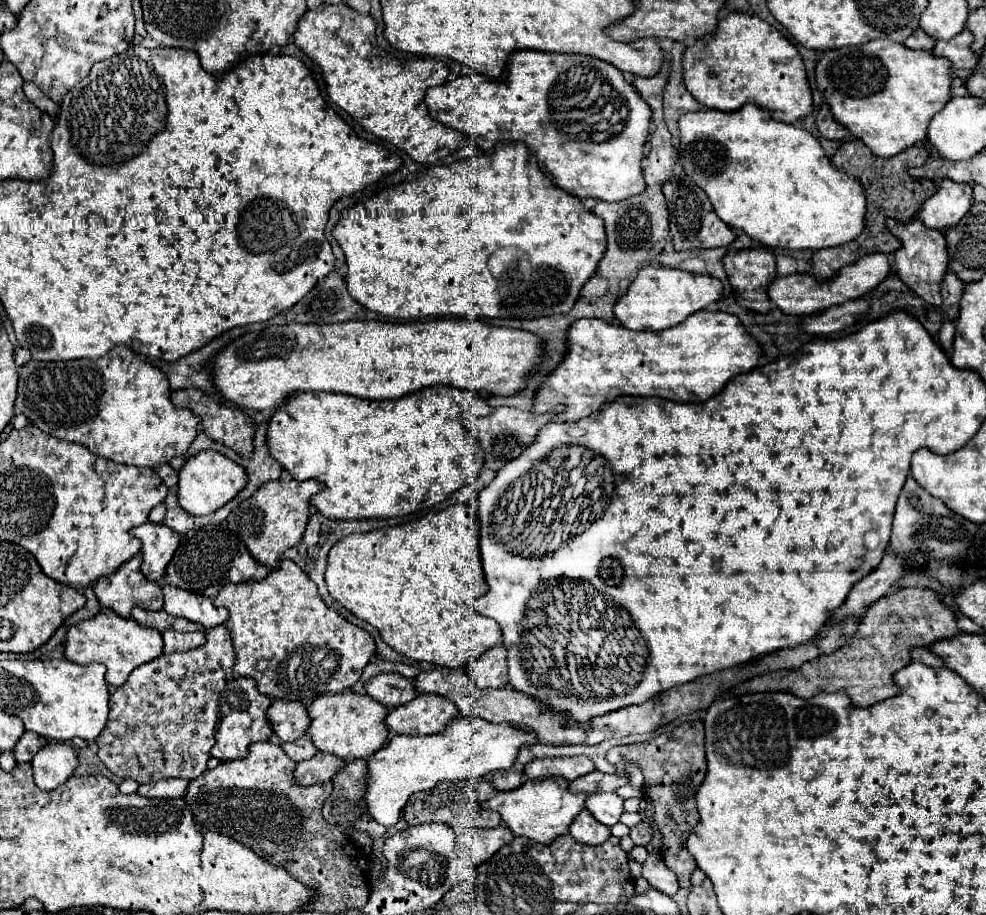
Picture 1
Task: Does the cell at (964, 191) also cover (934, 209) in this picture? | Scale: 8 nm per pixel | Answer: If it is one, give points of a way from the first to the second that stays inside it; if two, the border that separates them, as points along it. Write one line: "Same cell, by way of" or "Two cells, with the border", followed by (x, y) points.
Same cell, by way of (951, 206)

